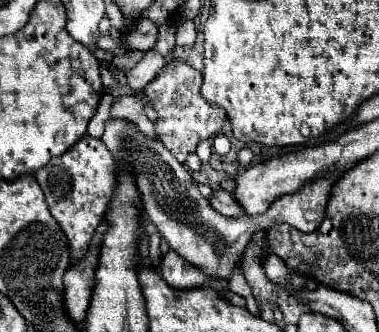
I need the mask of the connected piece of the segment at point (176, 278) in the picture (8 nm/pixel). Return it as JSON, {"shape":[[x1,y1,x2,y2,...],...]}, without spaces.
{"shape":[[170,250,162,258,160,272,162,272,162,278,166,280,166,284,176,290,192,290,192,288,202,286,206,280,206,276,200,270,196,270,188,262,184,262,184,258,180,258,174,250]]}

